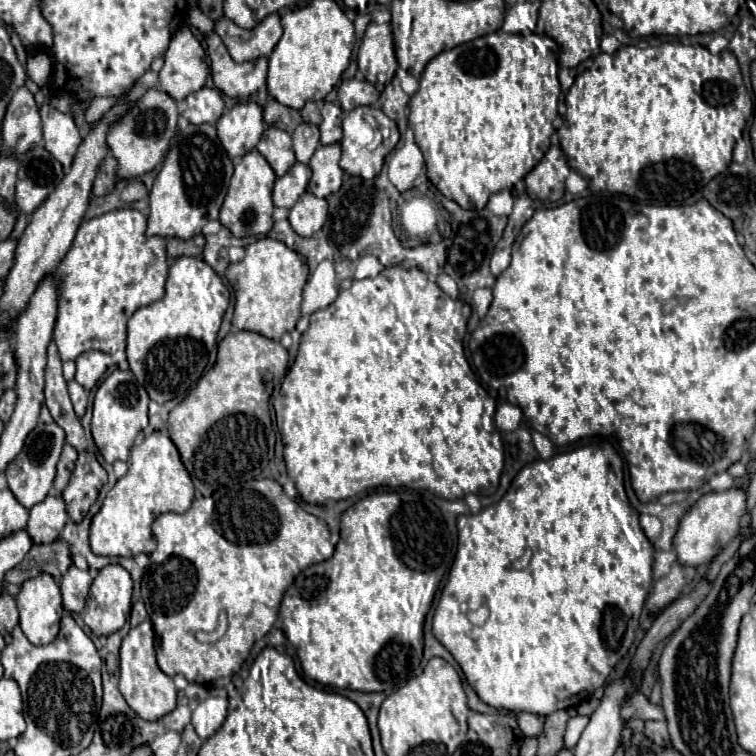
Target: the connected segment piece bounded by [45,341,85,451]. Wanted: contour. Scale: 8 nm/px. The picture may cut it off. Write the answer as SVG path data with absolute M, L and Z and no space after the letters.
M55 343L47 347L47 367L45 367L45 405L55 419L55 423L65 431L67 443L73 445L77 451L85 449L85 433L75 417L71 407L71 399L67 395L67 383L61 373L61 359L57 353Z

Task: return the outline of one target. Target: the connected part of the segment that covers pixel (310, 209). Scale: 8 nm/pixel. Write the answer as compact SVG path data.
M303 193L295 207L289 211L289 223L301 237L313 237L325 224L328 217L328 203L313 193Z

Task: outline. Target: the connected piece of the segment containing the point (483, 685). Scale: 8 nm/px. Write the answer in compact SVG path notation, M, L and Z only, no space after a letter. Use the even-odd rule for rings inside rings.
M587 445L579 447L567 453L553 455L547 461L535 461L527 467L523 467L517 477L513 479L509 491L505 497L491 507L485 507L477 515L461 515L457 519L459 529L459 547L457 547L457 563L453 563L449 571L449 579L441 591L439 605L433 615L433 635L435 639L449 649L449 653L455 657L455 661L461 665L469 685L475 689L479 699L495 709L507 709L507 711L529 711L535 715L549 715L557 709L573 709L577 707L585 697L591 695L591 691L599 689L617 661L627 655L629 647L633 645L635 629L639 627L639 617L645 605L645 599L649 595L653 577L651 577L651 565L653 565L653 545L645 537L641 525L639 525L639 513L631 507L623 481L623 459L611 445ZM525 549L531 551L531 561L525 569L519 569L517 561L525 553Z

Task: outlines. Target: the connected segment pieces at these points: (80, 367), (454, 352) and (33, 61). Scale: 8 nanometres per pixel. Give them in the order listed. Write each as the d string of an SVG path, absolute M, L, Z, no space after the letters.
M87 351L87 353L79 355L75 363L77 363L75 381L83 389L91 391L97 385L97 381L105 375L107 367L111 365L111 357L105 355L105 353L101 353L101 351Z
M389 267L381 271L375 279L353 281L349 289L341 289L339 297L331 307L321 309L311 315L309 329L301 335L299 353L289 373L285 375L281 385L282 399L273 400L276 423L283 443L285 443L285 463L287 473L293 479L301 499L305 503L323 505L333 499L347 499L381 487L405 487L411 489L427 489L443 499L461 499L467 493L477 493L483 489L497 489L501 471L504 467L504 446L499 433L495 431L496 401L491 398L477 381L469 369L463 348L465 325L471 315L471 307L463 301L453 301L447 293L443 293L437 283L417 267Z
M33 51L33 53L29 53L27 63L25 63L27 77L33 79L39 87L43 87L49 81L51 67L53 67L53 61L49 59L49 55L45 51Z

